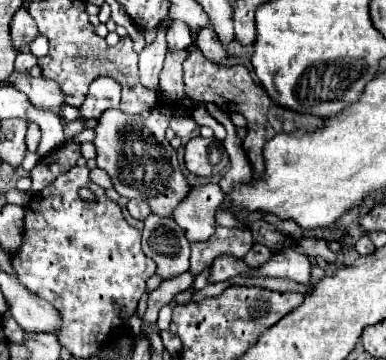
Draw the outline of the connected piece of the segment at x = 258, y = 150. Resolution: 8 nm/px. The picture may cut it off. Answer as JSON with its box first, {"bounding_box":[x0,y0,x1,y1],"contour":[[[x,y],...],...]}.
{"bounding_box":[184,45,324,175],"contour":[[[196,45],[188,47],[188,57],[184,59],[184,95],[192,99],[194,103],[216,103],[222,111],[226,113],[242,113],[248,121],[248,135],[242,143],[248,161],[254,169],[254,175],[260,175],[264,171],[264,159],[262,159],[262,147],[264,141],[272,139],[276,133],[280,133],[280,127],[292,127],[294,129],[304,129],[304,131],[314,131],[318,129],[324,119],[312,117],[312,115],[298,115],[294,111],[286,111],[280,105],[276,105],[266,91],[260,85],[254,85],[248,69],[244,65],[234,65],[234,67],[224,67],[218,63],[212,63],[204,59],[202,51]]]}

